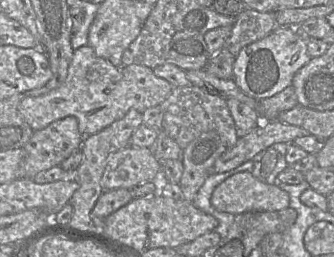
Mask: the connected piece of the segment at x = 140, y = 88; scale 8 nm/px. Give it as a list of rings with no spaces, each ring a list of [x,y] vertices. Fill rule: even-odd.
[[[86,45],[74,50],[63,84],[47,94],[23,99],[18,111],[34,132],[46,128],[54,121],[75,117],[79,132],[87,137],[123,118],[130,110],[143,113],[148,108],[160,106],[173,88],[168,81],[156,76],[149,67],[137,64],[114,66],[97,56],[94,49]]]

